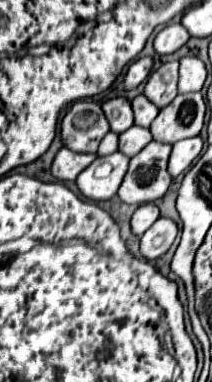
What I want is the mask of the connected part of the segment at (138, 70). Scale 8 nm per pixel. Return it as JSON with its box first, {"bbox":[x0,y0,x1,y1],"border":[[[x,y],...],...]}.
{"bbox":[124,56,154,90],"border":[[[144,56],[144,58],[138,58],[136,62],[132,62],[128,72],[126,72],[126,76],[124,76],[124,88],[132,90],[140,82],[144,82],[148,78],[152,66],[154,66],[154,58],[152,56]]]}

